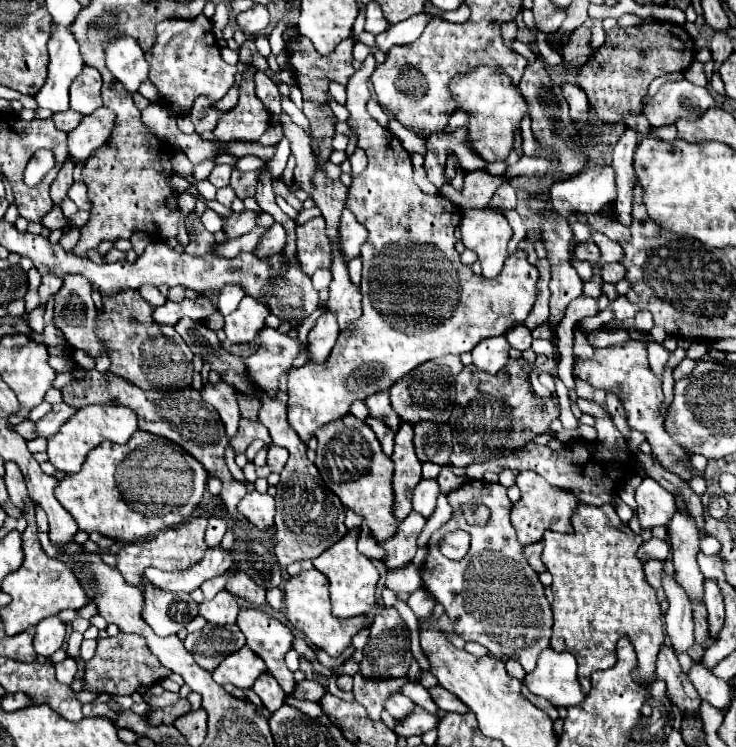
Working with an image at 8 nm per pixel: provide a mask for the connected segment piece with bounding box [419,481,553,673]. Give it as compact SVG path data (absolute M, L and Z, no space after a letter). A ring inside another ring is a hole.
M469 481L463 487L447 495L453 507L453 517L439 527L427 543L427 559L419 567L421 583L429 595L443 605L447 617L453 621L453 631L463 641L475 641L485 647L487 641L495 641L487 649L499 659L517 659L529 673L535 669L537 657L549 647L553 615L551 605L543 595L539 575L525 563L523 545L517 541L515 529L511 527L509 513L511 501L507 489L499 483ZM483 503L491 509L491 519L485 527L467 525L461 515L461 505ZM463 529L471 535L471 549L463 561L449 561L437 549L437 541L453 531Z

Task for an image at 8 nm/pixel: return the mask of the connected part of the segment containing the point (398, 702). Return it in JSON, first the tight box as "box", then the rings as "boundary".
{"box":[385,693,413,717],"boundary":[[[395,693],[393,697],[389,697],[389,701],[385,701],[385,709],[395,717],[407,717],[413,711],[413,701],[407,699],[403,693]]]}

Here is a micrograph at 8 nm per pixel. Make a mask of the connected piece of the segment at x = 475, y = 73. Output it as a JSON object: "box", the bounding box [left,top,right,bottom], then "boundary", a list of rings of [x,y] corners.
{"box":[449,67,527,163],"boundary":[[[477,67],[461,77],[455,77],[449,83],[449,91],[453,91],[457,107],[469,115],[469,147],[487,163],[503,161],[513,149],[513,129],[519,127],[521,117],[527,111],[527,103],[519,89],[511,85],[511,79],[505,73],[491,67]]]}

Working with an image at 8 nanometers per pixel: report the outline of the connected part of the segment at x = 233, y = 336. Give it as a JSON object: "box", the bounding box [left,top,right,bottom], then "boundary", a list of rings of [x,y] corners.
{"box":[223,297,269,343],"boundary":[[[243,297],[239,307],[225,315],[223,331],[231,343],[251,343],[257,333],[265,327],[265,317],[269,309],[253,297]]]}

